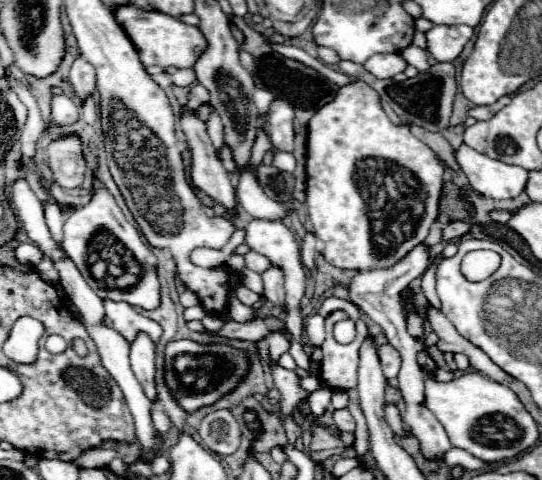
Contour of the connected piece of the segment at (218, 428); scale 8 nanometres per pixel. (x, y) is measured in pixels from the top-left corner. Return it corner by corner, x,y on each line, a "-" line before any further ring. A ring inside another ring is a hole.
227,409
205,415
199,435
205,447
217,455
231,455
239,449
239,423

